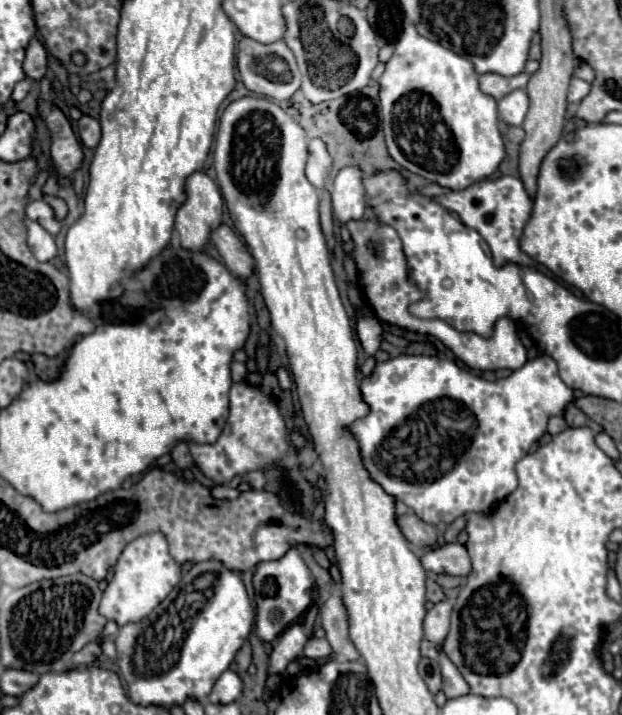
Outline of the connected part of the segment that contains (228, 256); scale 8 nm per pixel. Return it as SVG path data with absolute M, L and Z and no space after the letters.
M221 224L211 232L211 242L215 244L215 248L217 248L219 256L223 258L225 266L235 276L249 278L253 274L253 268L255 268L253 256L249 254L249 250L241 242L241 238L227 224Z

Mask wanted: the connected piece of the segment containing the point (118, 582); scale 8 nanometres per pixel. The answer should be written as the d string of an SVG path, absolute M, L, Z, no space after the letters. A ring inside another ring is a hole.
M147 534L133 542L129 542L117 560L115 576L109 582L107 590L103 592L103 600L99 606L99 612L107 620L115 620L119 626L143 620L165 596L175 588L175 584L181 578L181 566L171 558L167 550L167 540L163 534Z

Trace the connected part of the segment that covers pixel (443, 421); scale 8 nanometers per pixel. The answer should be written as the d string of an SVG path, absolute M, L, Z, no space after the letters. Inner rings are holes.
M403 354L389 360L389 362L379 362L373 370L371 376L367 376L361 382L361 392L365 396L365 402L371 406L369 416L357 420L357 424L353 424L351 432L353 436L357 436L359 448L361 448L361 456L363 456L363 464L369 470L369 474L373 476L373 480L377 480L385 492L389 492L391 496L397 496L397 500L405 502L417 516L421 516L421 520L429 522L429 524L439 524L439 522L453 522L455 518L467 514L467 512L489 512L493 504L505 500L515 488L517 488L517 474L515 474L515 464L529 452L529 448L533 446L535 440L539 440L545 430L547 430L547 422L551 416L559 416L563 414L565 406L569 402L575 400L575 394L569 386L565 386L565 382L559 378L557 374L557 364L553 358L549 356L539 356L535 360L529 360L525 366L521 366L519 370L511 372L507 378L501 380L489 381L481 376L472 373L469 369L457 366L456 361L440 358L438 356L422 356ZM431 422L431 428L435 430L433 434L425 434L423 440L423 430L419 428L419 424L427 424Z

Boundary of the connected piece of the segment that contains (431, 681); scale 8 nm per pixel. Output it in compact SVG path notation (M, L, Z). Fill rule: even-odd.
M421 658L419 660L419 674L433 694L437 694L441 690L441 668L439 668L437 660Z

